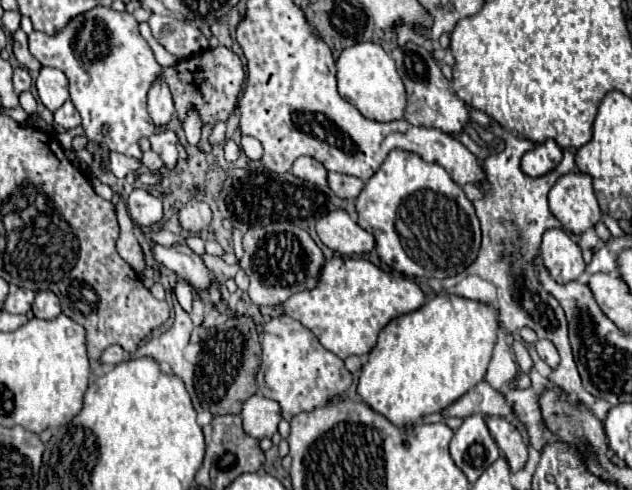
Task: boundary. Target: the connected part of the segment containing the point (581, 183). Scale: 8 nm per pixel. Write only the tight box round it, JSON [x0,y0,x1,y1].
[549,172,601,234]

